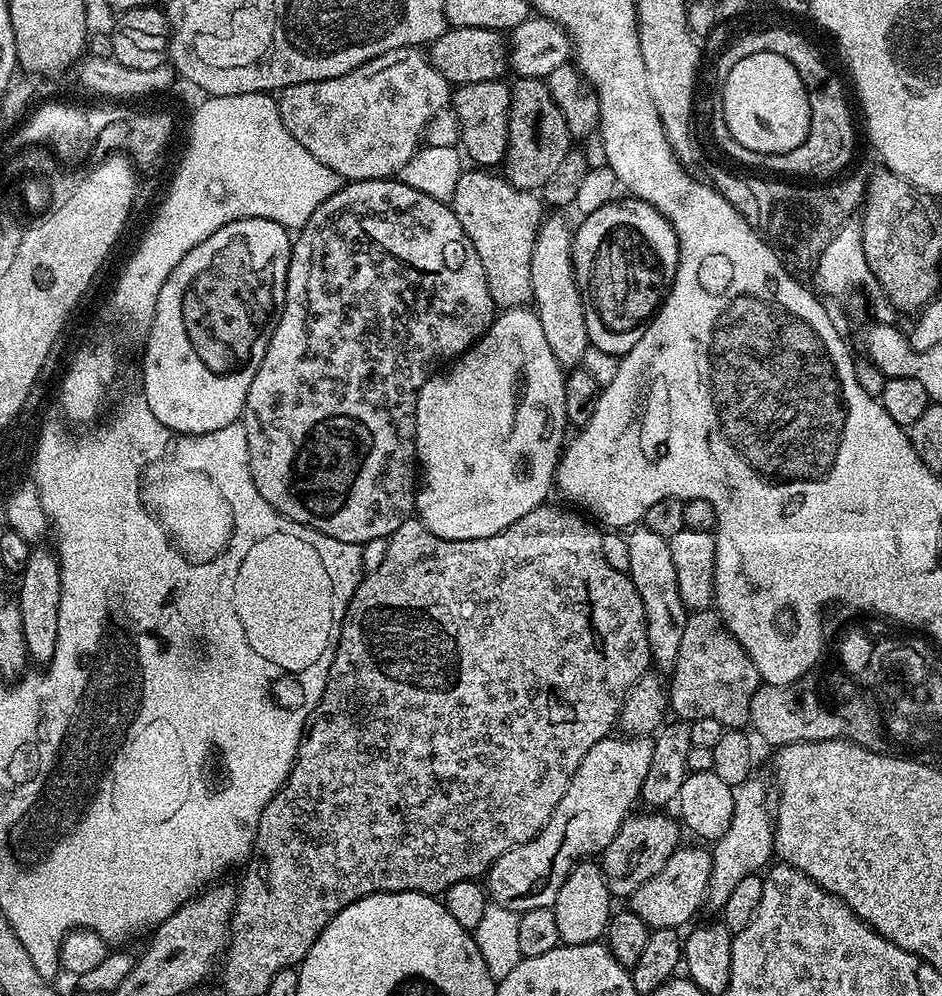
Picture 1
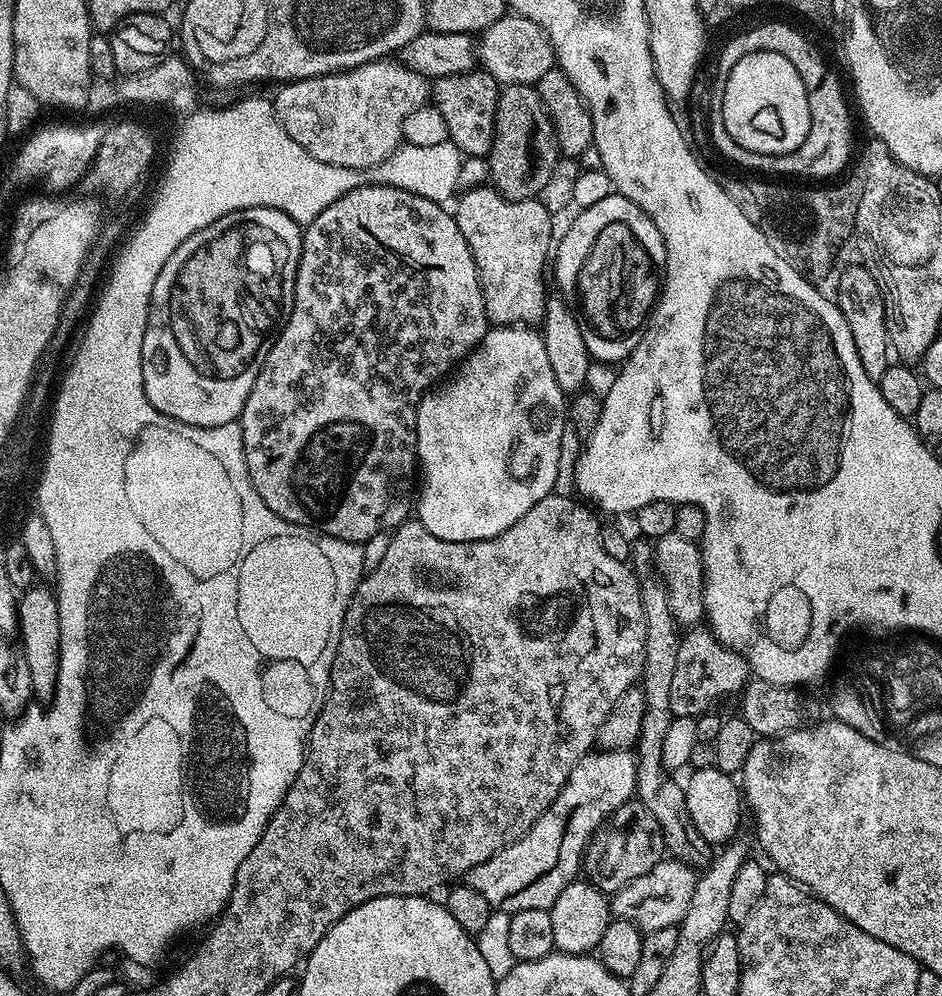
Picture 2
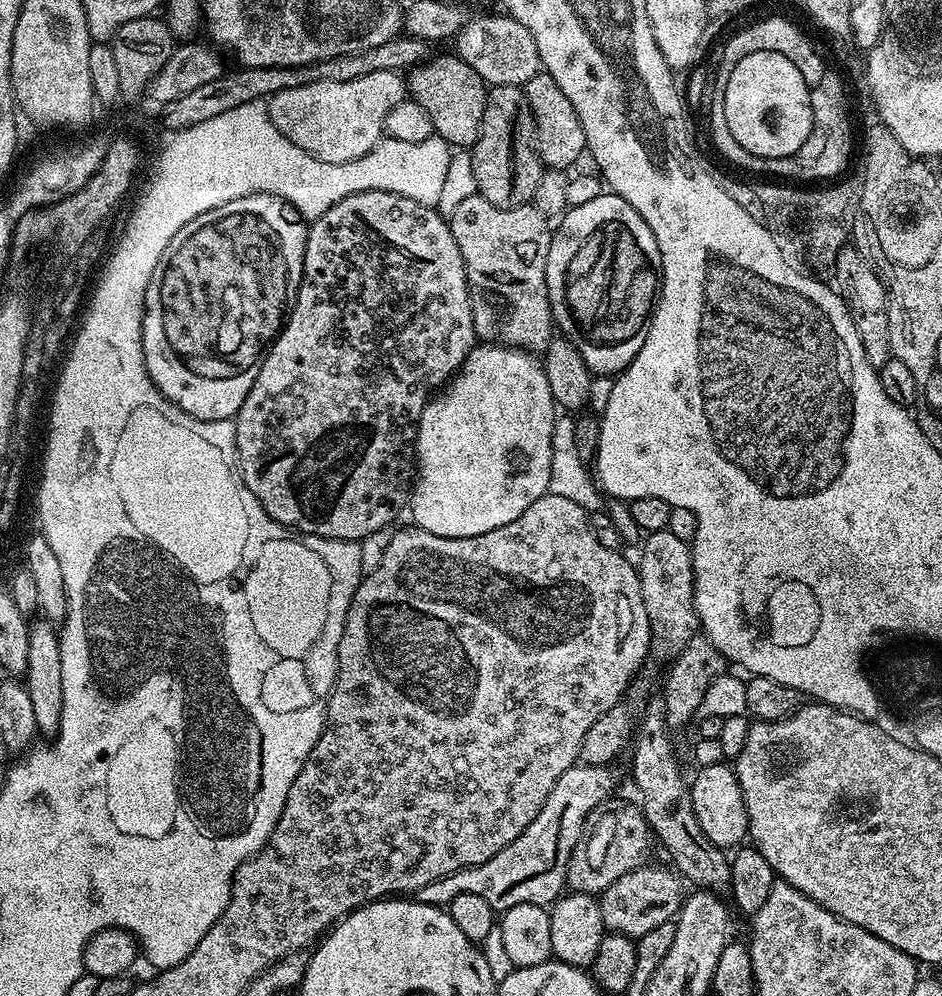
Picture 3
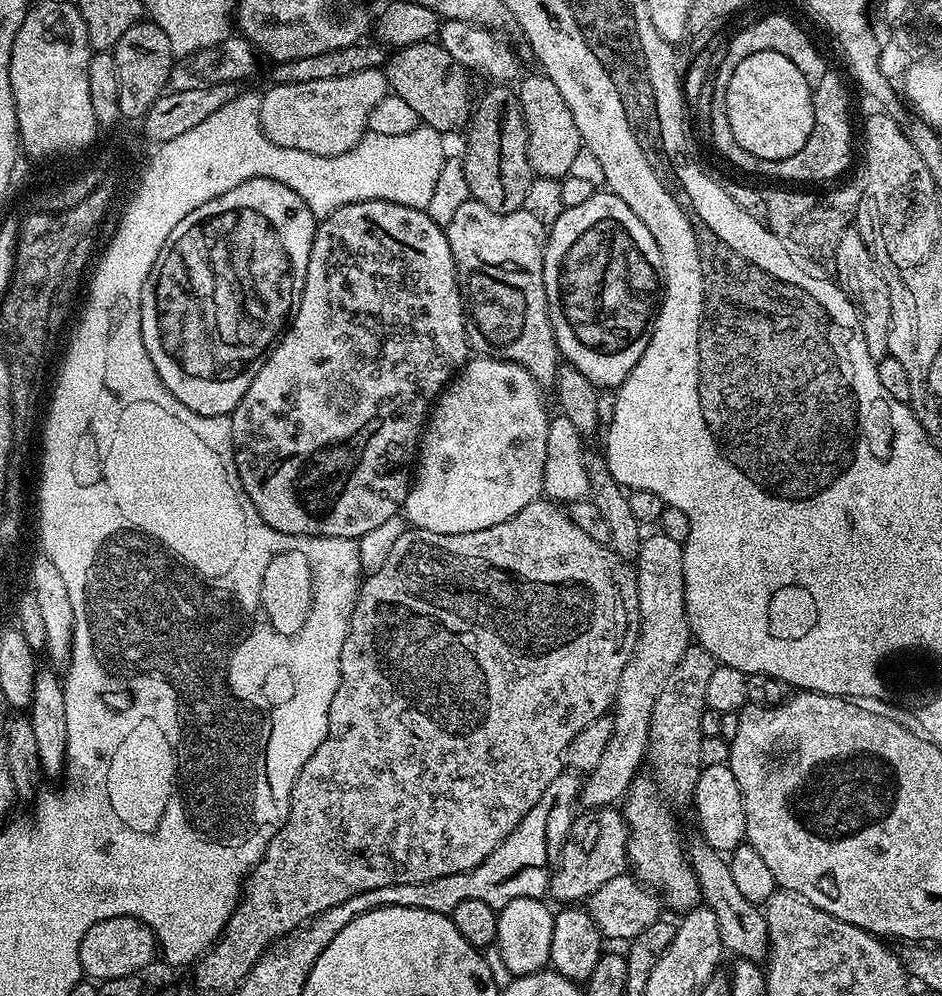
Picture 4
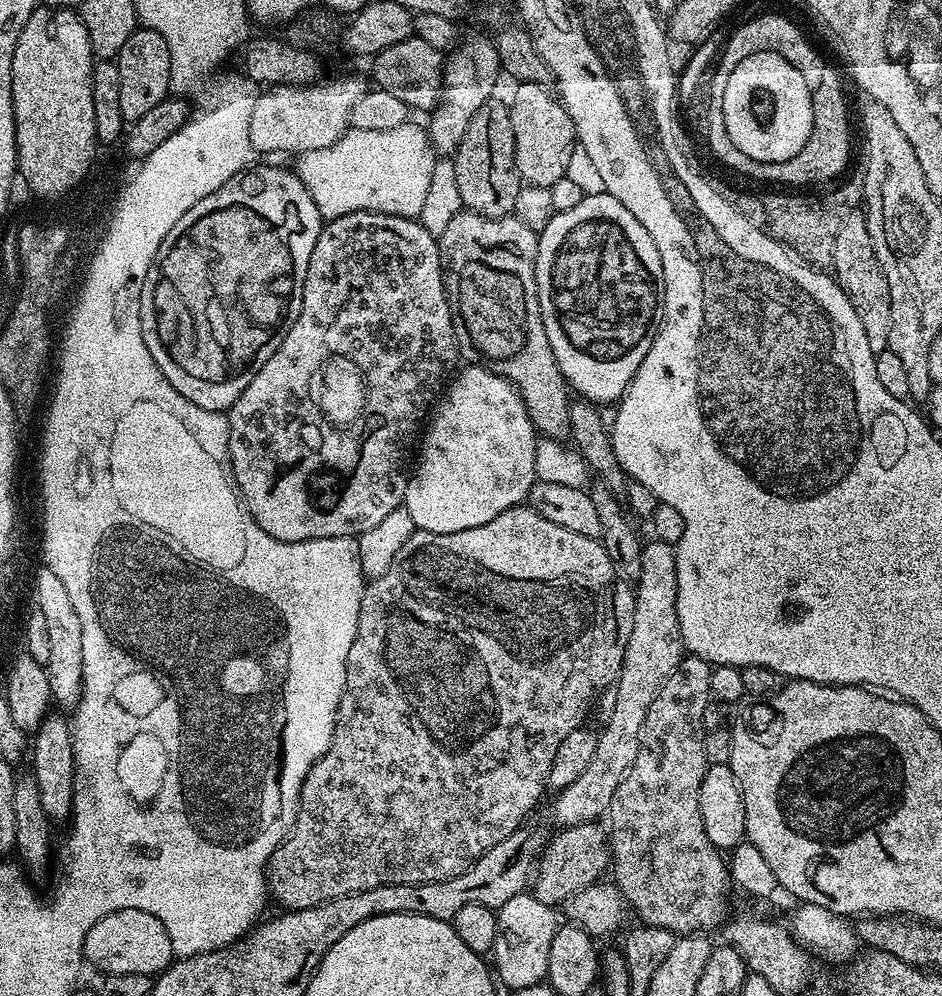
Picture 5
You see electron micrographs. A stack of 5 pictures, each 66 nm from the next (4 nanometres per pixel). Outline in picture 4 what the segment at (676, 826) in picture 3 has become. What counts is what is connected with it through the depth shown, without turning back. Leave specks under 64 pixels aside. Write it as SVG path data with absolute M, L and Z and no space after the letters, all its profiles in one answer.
M699 834L687 837L686 851L690 866L698 878L701 897L718 918L718 932L723 951L733 952L731 955L741 960L763 961L768 954L768 923L763 911L757 905L746 902L746 897L738 891L727 859Z

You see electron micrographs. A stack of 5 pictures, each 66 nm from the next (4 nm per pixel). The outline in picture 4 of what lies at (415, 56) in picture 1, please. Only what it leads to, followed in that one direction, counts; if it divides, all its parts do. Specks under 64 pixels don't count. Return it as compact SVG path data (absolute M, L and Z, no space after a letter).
M378 68L370 70L362 70L358 74L346 74L346 78L322 78L322 82L298 82L297 84L272 84L268 93L260 96L260 125L266 134L266 138L270 138L270 142L274 142L278 146L286 146L290 150L306 150L310 154L318 154L319 156L337 156L338 154L346 154L346 150L351 148L360 141L364 133L368 131L368 119L370 118L370 110L374 110L374 106L378 106L378 102L382 102L384 96L389 95L388 80L384 77L383 71Z

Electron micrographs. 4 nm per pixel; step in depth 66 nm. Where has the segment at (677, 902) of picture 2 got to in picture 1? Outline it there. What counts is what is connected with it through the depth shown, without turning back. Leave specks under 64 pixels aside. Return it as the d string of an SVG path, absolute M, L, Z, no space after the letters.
M681 846L672 855L670 862L666 862L666 866L662 866L662 870L658 870L658 874L650 878L650 882L642 882L642 886L638 886L638 890L634 890L632 895L627 897L627 907L634 914L638 914L638 918L642 918L642 922L646 922L649 929L683 929L683 924L699 908L705 907L711 869L712 854L707 847Z

